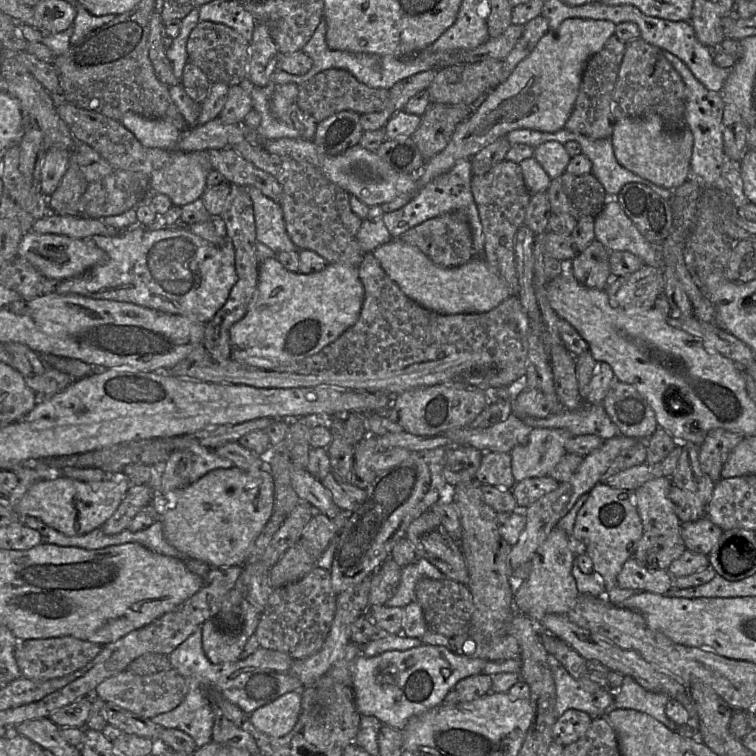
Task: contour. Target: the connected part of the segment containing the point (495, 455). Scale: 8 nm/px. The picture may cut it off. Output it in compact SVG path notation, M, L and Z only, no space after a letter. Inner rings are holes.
M483 452L476 480L484 485L511 490L516 481L512 474L510 452Z

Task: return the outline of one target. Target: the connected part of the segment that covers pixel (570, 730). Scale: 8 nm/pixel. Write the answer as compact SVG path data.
M568 709L554 723L553 742L568 746L579 740L589 729L593 719L584 711Z

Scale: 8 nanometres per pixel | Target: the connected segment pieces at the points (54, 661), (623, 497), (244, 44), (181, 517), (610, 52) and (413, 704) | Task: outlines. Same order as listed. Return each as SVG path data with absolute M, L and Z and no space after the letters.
M72 636L19 640L15 658L21 675L34 681L59 678L75 672L90 662L101 650L99 644Z
M605 483L595 485L577 513L573 537L570 537L571 550L576 556L586 553L591 558L593 573L604 581L605 598L612 604L620 604L641 592L620 588L617 575L624 563L633 557L642 535L643 524L636 508L635 492L612 488Z
M200 21L187 40L188 60L197 65L210 83L223 82L229 86L239 85L247 75L250 42L234 29L220 23Z
M236 466L231 468L217 468L214 469L197 481L188 484L186 487L182 488L174 496L174 499L170 504L163 503L160 511L160 517L163 524L164 536L167 542L173 546L179 553L188 559L202 561L213 568L229 567L236 565L244 565L249 556L250 550L256 538L261 533L265 524L268 522L269 518L273 513L274 507L274 480L268 469L259 469L255 471L244 471Z
M613 34L603 47L587 60L573 111L565 124L567 130L592 139L612 137L616 119L611 111L611 101L625 46L625 43Z
M430 644L406 650L387 650L371 657L361 653L353 663L356 708L361 715L375 716L383 724L403 730L411 717L440 705L459 680L483 673L487 662L492 661L461 655L446 646Z

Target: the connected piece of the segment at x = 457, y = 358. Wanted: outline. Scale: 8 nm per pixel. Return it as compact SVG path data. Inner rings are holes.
M372 252L364 255L357 270L364 287L364 300L359 318L352 327L319 352L291 365L263 368L242 363L232 357L223 362L214 361L203 343L195 347L169 372L180 378L196 378L200 381L215 383L246 384L258 388L331 385L357 391L384 391L393 396L410 389L442 383L494 392L526 375L527 337L530 324L518 295L510 296L494 309L484 313L439 314L408 298L390 279Z

